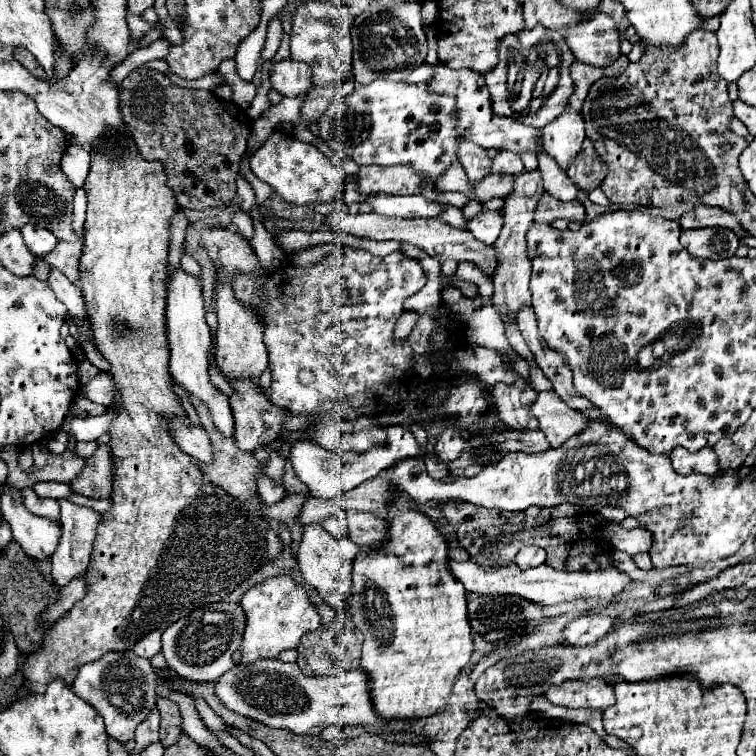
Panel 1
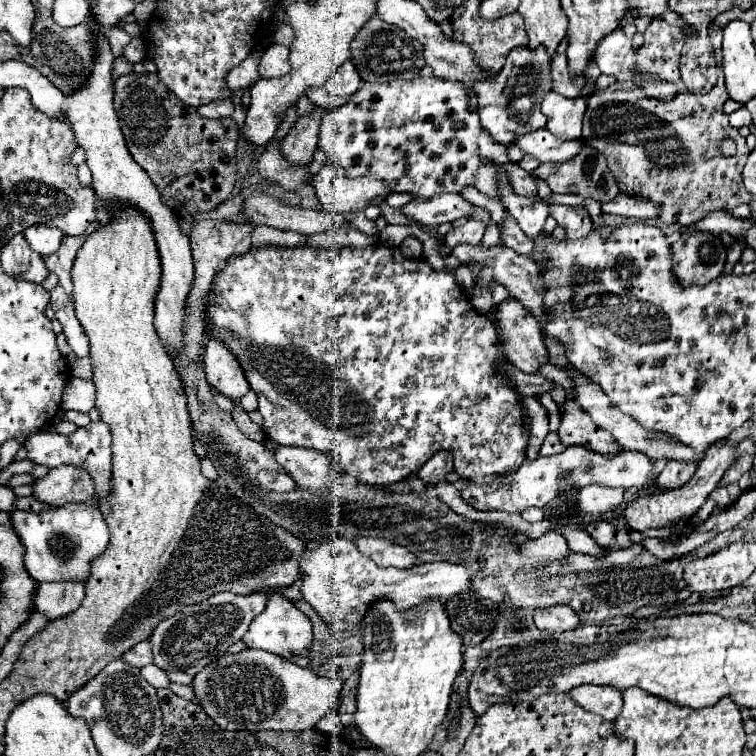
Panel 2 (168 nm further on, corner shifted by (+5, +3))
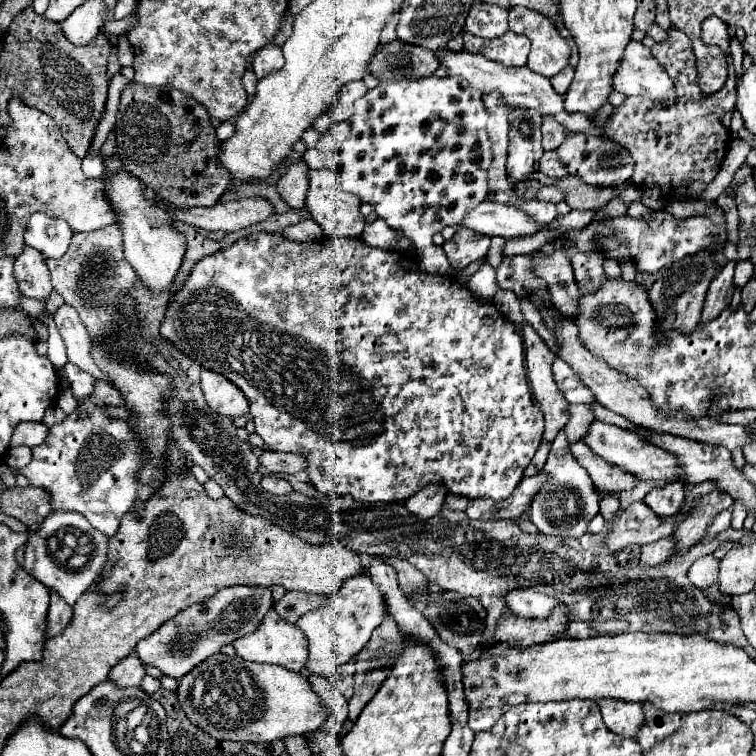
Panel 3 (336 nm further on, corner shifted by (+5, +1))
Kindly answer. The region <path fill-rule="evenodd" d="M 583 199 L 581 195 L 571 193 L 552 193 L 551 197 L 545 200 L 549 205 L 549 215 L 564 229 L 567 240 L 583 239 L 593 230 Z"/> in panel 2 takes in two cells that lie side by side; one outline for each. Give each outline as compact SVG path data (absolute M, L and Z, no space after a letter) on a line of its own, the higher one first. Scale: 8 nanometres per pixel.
M552 193L551 197L545 200L547 204L568 205L569 207L585 208L584 198L581 195L572 195L571 193Z
M549 204L549 215L564 229L567 240L583 239L593 230L590 214L583 207Z

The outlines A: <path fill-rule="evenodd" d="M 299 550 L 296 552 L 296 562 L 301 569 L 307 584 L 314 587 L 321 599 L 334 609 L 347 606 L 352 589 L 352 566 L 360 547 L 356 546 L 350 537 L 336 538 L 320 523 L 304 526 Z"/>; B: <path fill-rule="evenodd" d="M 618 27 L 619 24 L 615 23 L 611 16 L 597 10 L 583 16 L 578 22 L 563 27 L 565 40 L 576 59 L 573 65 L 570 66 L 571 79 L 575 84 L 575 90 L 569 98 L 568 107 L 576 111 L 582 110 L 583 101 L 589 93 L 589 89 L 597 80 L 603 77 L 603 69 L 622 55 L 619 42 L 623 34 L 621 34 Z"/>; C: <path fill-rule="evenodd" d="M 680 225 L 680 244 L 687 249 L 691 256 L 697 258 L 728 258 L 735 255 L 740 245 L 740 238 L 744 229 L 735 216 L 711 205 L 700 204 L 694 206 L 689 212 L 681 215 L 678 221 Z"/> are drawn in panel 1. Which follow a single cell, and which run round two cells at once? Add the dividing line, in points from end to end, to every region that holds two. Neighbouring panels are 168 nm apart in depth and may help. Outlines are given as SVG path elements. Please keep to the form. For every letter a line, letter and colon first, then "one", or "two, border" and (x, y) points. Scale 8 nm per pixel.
A: one
B: two, border (576, 61), (590, 64), (603, 68)
C: two, border (680, 231), (683, 229), (719, 225), (729, 227), (740, 237)

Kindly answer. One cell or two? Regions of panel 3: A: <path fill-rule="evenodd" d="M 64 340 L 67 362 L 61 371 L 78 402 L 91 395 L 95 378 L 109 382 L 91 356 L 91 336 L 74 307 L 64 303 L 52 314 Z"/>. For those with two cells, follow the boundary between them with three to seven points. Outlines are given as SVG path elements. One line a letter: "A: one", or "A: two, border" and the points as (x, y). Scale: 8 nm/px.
A: two, border (69, 362), (73, 362), (79, 368), (86, 370), (94, 378)

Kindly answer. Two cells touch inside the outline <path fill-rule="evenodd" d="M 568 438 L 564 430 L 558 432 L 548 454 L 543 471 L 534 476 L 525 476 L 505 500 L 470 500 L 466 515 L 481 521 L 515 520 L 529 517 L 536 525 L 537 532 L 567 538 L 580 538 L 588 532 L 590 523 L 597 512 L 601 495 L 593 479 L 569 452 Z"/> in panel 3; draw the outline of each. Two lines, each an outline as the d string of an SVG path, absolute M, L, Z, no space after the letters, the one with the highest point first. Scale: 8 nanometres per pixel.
M565 431L558 432L543 467L543 471L550 475L550 480L535 494L526 517L529 517L530 521L536 525L539 533L563 538L580 538L588 532L588 523L597 512L601 495L595 488L589 473L569 452L569 445Z
M545 471L536 473L534 476L525 476L505 500L470 500L465 513L474 520L518 521L522 517L526 517L535 494L548 480L550 480L550 475Z

